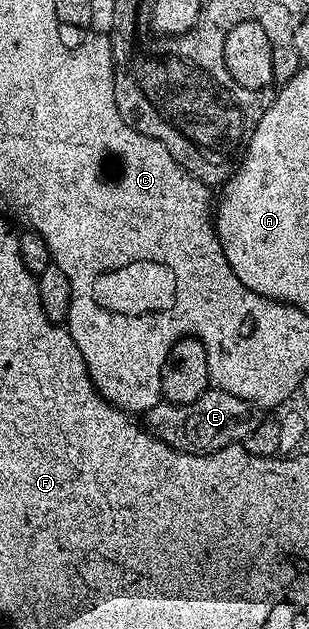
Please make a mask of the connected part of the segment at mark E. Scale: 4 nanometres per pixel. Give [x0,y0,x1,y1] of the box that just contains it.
[143,389,255,455]

